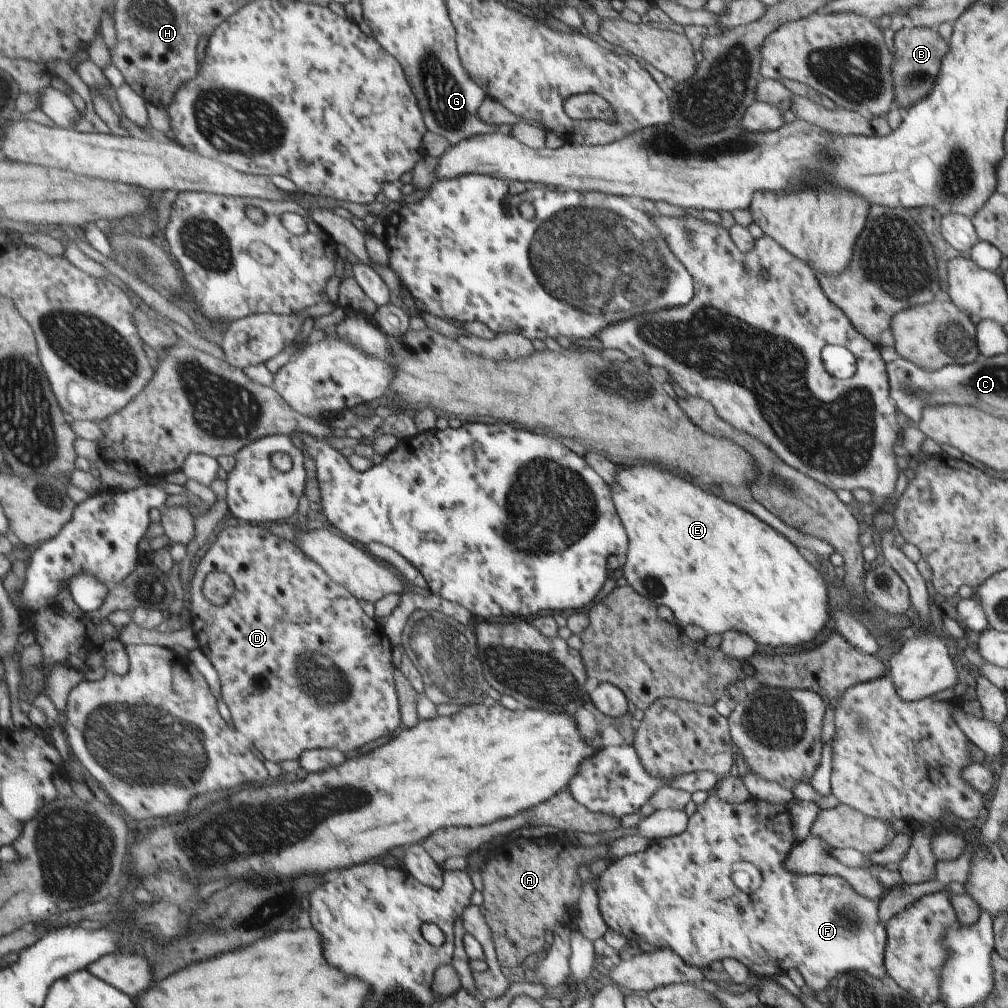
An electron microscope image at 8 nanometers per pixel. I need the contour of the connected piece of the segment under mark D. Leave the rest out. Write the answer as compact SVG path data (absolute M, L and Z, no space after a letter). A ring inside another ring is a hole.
M246 523L244 526L226 526L221 530L218 540L200 562L194 580L189 586L188 598L193 614L193 631L196 644L214 664L222 680L222 694L228 704L235 728L244 734L264 757L275 763L284 760L301 760L306 751L316 749L340 749L347 755L358 754L357 750L366 750L366 746L374 746L374 742L382 742L382 738L398 738L402 732L402 712L400 698L396 690L394 672L400 666L400 647L397 649L393 641L386 635L385 626L366 610L366 602L346 586L342 586L326 572L326 569L312 560L296 543L270 534L263 526ZM212 573L228 573L237 582L237 592L226 606L216 606L205 594L205 581Z

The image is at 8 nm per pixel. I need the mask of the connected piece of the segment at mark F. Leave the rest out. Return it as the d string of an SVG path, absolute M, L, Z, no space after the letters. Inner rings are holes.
M717 795L708 797L704 803L699 804L692 817L688 819L687 827L680 834L651 840L646 850L619 858L599 876L597 880L597 895L599 898L599 911L609 929L625 936L628 941L648 942L652 946L671 948L680 954L682 960L690 966L705 969L714 960L724 961L725 958L735 958L750 967L755 975L777 976L795 968L802 973L806 984L817 994L824 992L828 982L838 974L848 975L855 970L869 972L872 976L886 975L884 965L884 950L888 944L888 932L885 925L878 919L878 905L875 901L867 899L860 892L854 890L845 878L834 875L795 875L785 868L785 858L789 850L798 844L794 838L786 805L771 804L760 799L750 798L745 803L727 803Z

